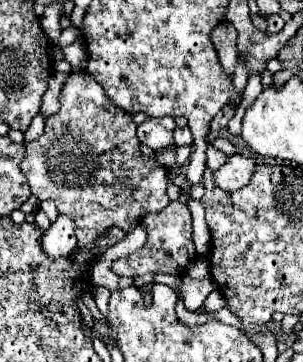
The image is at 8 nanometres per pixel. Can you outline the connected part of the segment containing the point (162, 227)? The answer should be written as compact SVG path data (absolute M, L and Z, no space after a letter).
M180 200L170 202L164 210L156 214L148 214L142 218L148 230L148 240L146 244L132 254L130 258L122 258L114 262L114 272L118 276L138 276L146 272L160 272L160 274L184 274L188 264L196 258L196 250L192 244L192 214L186 204Z

